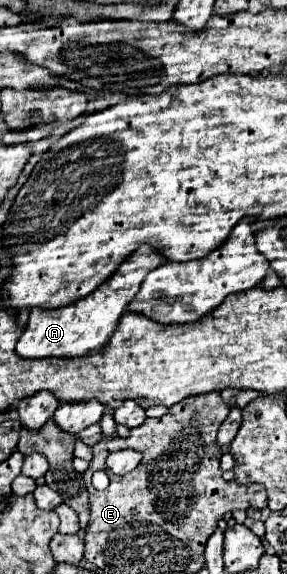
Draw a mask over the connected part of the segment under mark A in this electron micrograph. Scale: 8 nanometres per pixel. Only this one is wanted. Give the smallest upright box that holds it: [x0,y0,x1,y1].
[16,246,164,358]

